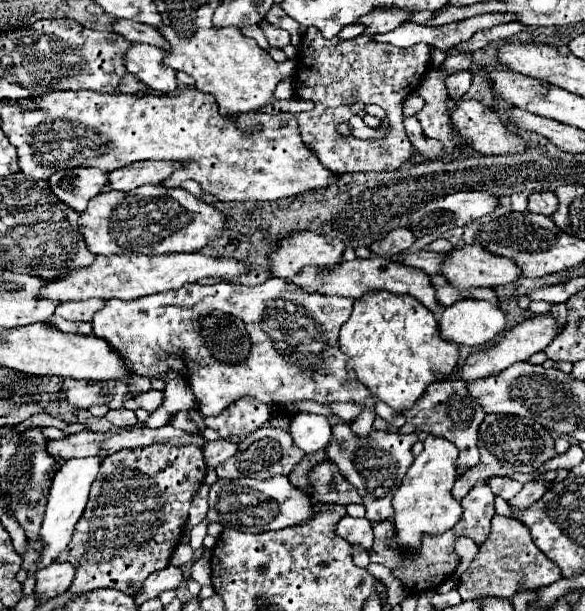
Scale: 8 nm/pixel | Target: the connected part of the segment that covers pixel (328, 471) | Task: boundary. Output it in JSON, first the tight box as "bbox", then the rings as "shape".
{"bbox":[308,462,362,504],"shape":[[[320,462],[310,468],[308,472],[310,482],[310,496],[316,502],[324,504],[360,504],[362,498],[358,496],[356,488],[344,480],[340,470],[332,462]]]}

